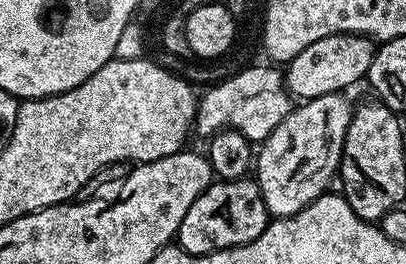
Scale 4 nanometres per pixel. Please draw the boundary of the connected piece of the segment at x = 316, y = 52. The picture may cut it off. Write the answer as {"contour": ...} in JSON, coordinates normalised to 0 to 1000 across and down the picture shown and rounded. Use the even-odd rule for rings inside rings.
{"contour":[[[842,125],[796,140],[712,227],[712,273],[700,273],[697,311],[714,364],[732,371],[734,360],[741,383],[857,348],[857,330],[874,326],[887,299],[892,311],[906,288],[921,189],[921,152],[906,133]]]}

